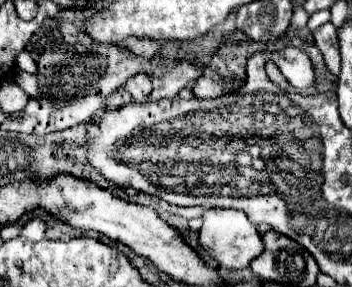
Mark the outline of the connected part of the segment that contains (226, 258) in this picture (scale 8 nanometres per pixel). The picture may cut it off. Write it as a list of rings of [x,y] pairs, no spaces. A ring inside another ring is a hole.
[[[210,208],[204,212],[202,216],[204,224],[198,230],[198,238],[200,238],[200,246],[224,268],[230,270],[240,270],[240,268],[248,268],[250,260],[260,256],[264,250],[262,244],[262,236],[258,234],[256,226],[250,224],[250,220],[246,218],[244,212],[238,210],[222,210],[222,208]]]

